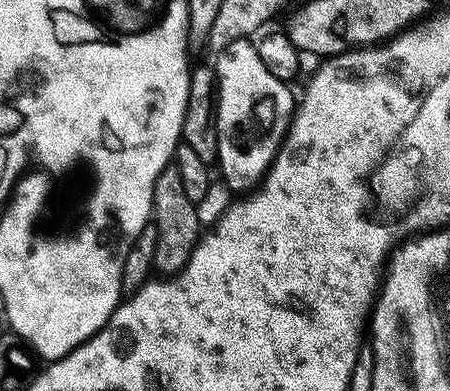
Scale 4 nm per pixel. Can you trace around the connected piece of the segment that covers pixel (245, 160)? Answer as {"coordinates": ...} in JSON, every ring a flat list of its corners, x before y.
{"coordinates":[[271,33,265,36,254,47,251,39,238,39,233,41,224,51,214,56,213,66,217,80,217,141,219,142,219,158,217,171,223,174,227,187,231,191,247,193,258,188,271,162,277,157,284,139,287,138,287,129,291,125,291,116,295,114,297,106,296,96,291,96,291,91,282,81,293,78,301,71,301,53,295,47,286,33]]}

